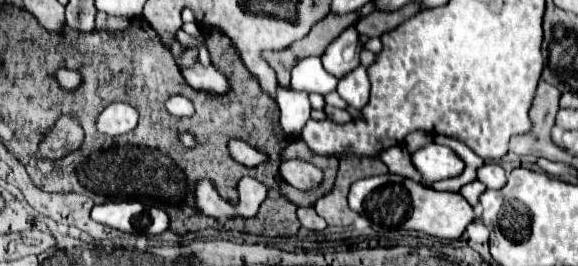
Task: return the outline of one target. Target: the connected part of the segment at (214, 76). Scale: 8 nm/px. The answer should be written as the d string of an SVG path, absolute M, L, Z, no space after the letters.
M199 58L191 66L181 66L181 72L193 88L201 88L209 92L225 92L229 86L227 78L213 64L203 66Z

